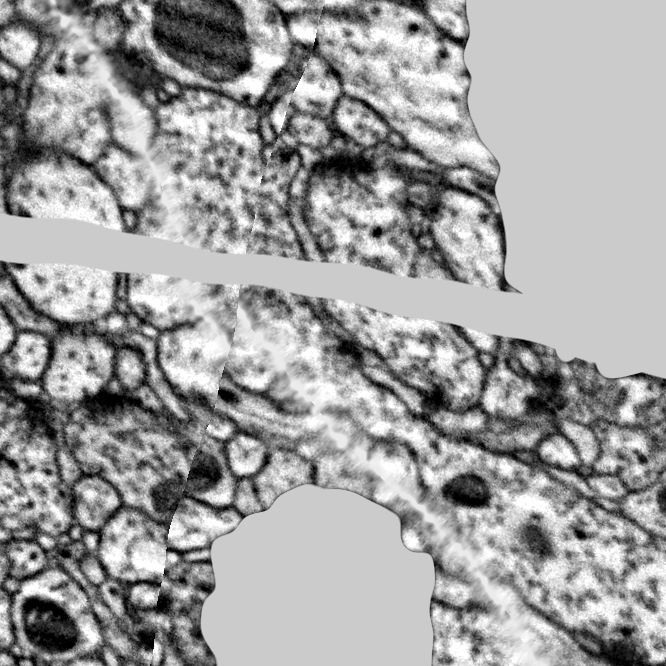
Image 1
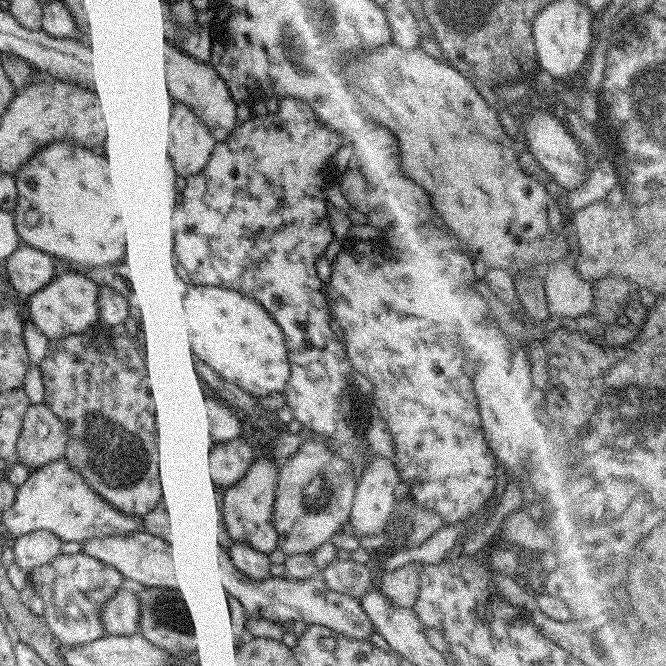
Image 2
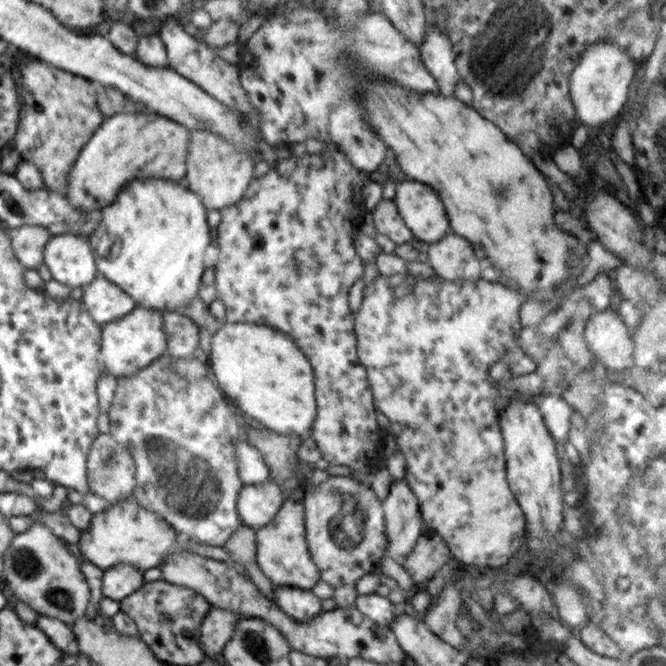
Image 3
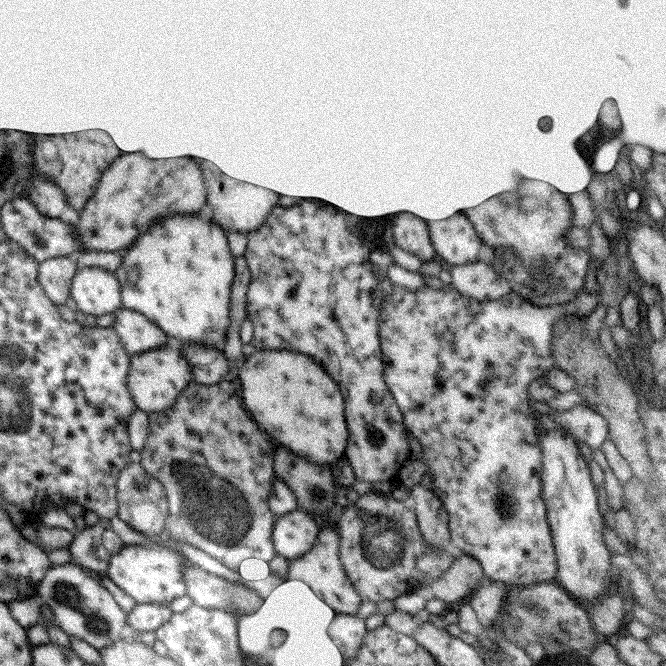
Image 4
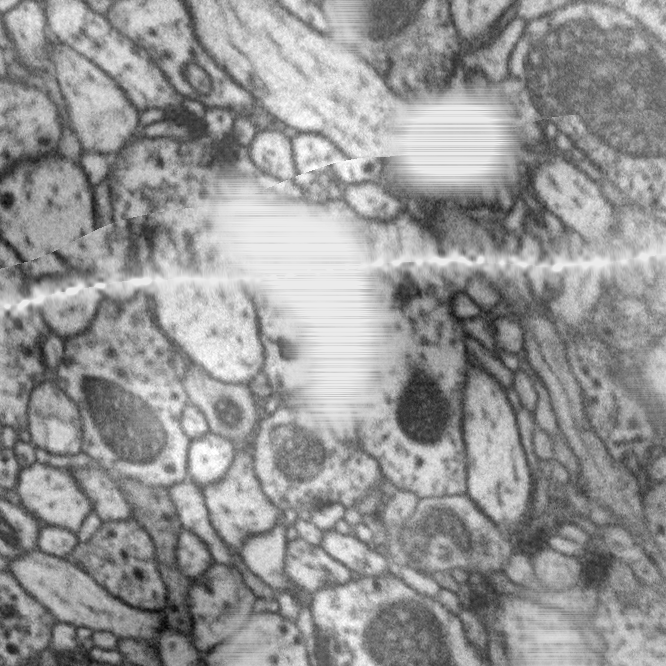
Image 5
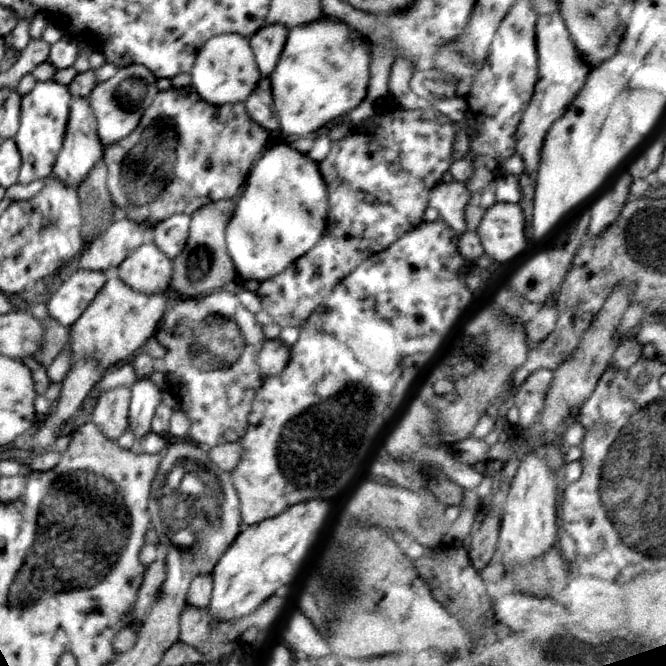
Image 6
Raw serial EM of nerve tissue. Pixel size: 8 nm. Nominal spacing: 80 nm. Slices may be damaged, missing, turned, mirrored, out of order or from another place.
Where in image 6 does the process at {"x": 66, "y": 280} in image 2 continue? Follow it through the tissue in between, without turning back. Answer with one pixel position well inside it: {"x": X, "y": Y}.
{"x": 225, "y": 73}

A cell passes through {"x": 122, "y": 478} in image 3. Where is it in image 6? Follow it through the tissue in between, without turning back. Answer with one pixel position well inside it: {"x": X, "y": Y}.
{"x": 118, "y": 103}

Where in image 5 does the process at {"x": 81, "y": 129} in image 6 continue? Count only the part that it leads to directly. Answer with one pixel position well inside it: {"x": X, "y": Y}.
{"x": 109, "y": 502}

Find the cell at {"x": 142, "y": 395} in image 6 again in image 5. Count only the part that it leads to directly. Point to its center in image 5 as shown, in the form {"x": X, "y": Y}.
{"x": 348, "y": 549}

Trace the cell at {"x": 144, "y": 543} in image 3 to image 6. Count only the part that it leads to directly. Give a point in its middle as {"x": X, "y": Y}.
{"x": 44, "y": 113}

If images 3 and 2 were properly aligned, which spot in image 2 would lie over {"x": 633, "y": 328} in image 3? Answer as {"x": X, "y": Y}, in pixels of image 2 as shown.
{"x": 585, "y": 272}

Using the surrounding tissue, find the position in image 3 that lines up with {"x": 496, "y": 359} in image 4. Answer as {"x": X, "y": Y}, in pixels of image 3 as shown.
{"x": 467, "y": 341}

